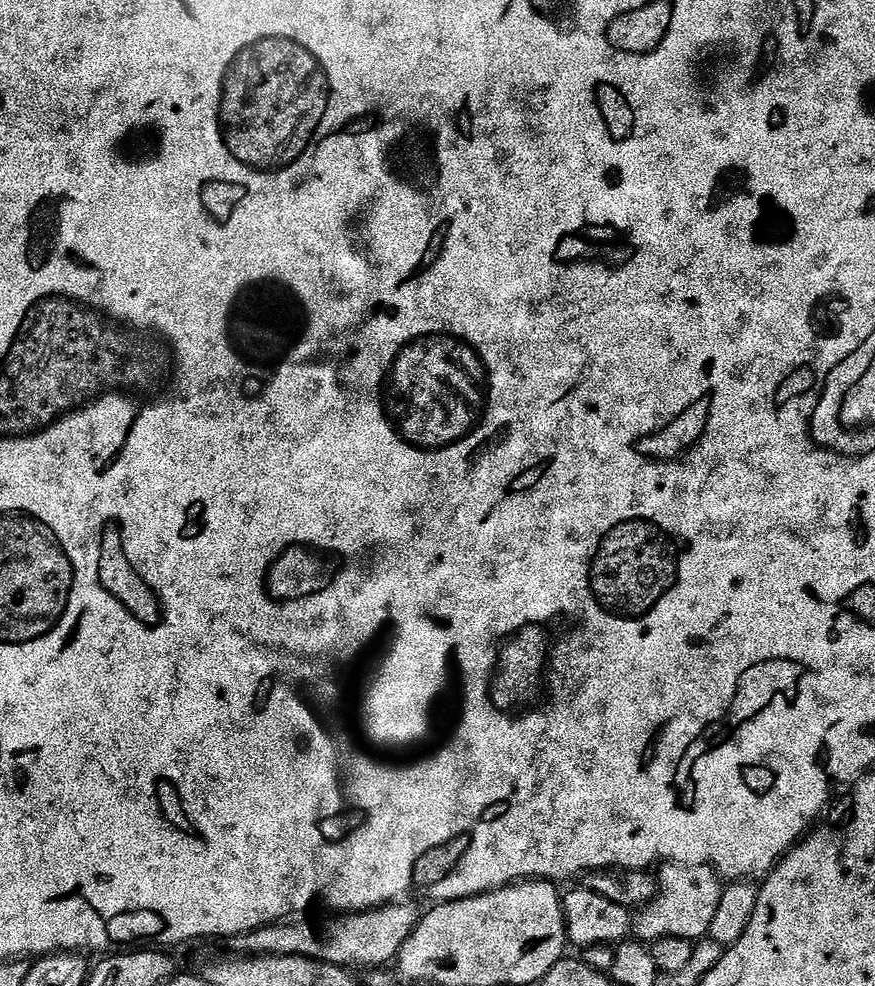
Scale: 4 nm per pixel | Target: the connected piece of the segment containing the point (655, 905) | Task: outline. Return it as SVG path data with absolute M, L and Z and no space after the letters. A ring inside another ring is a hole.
M668 862L659 869L661 872L658 872L658 894L634 916L634 936L637 941L655 942L673 936L696 942L709 935L714 914L724 892L721 877L712 870L699 876L684 867L688 866Z

